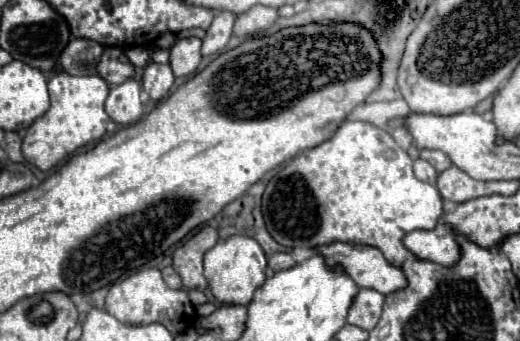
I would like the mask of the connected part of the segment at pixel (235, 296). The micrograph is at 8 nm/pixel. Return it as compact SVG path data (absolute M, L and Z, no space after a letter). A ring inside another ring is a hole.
M234 235L226 241L218 241L206 255L204 255L204 277L212 295L220 303L228 305L248 305L252 301L254 291L264 285L266 281L266 255L256 239L246 235Z

